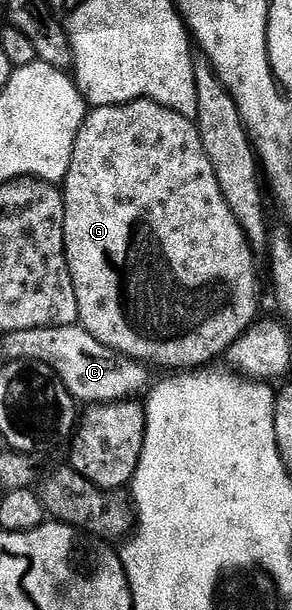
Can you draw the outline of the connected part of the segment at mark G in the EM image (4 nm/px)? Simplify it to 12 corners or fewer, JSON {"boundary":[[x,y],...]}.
{"boundary":[[101,105],[64,254],[79,324],[207,366],[260,309],[257,254],[191,117]]}

